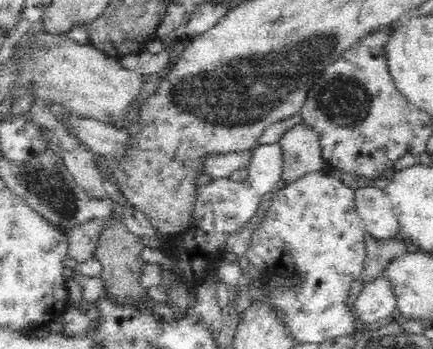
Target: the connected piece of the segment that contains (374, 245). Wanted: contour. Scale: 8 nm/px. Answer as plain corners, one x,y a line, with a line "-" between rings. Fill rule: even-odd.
367,233
365,242
369,251
368,260
362,274
362,278
365,278
365,280
373,280
383,276
385,270
393,261
409,253
405,245
407,240
401,236
375,238

